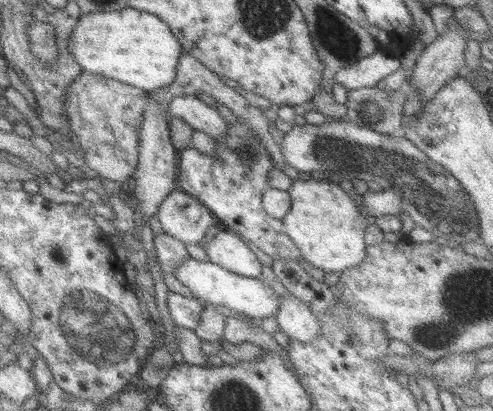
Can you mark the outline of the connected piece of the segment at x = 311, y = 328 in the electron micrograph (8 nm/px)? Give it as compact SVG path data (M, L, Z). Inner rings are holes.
M289 293L278 296L279 302L274 321L280 332L290 340L300 343L310 343L312 337L320 334L320 323L316 323L316 317L306 303L302 303Z

